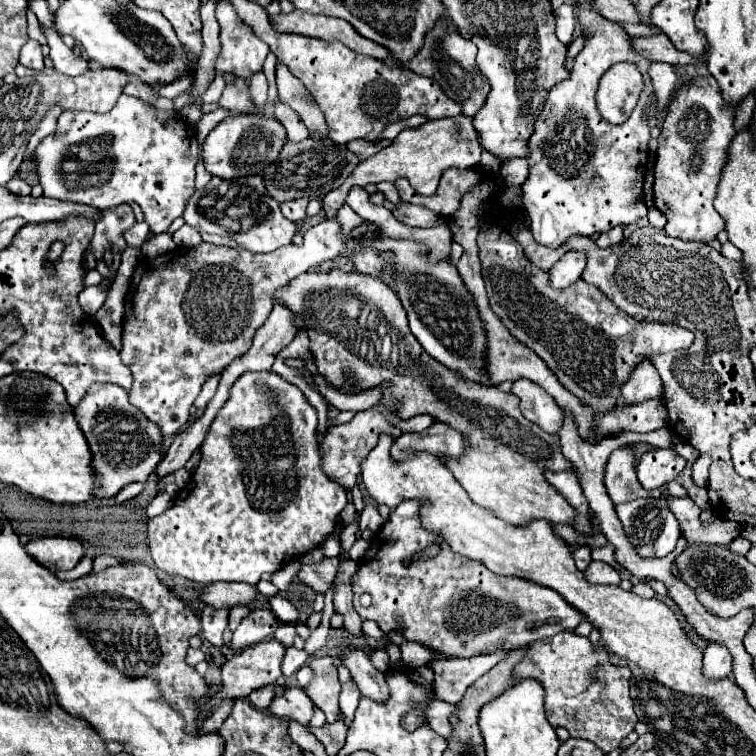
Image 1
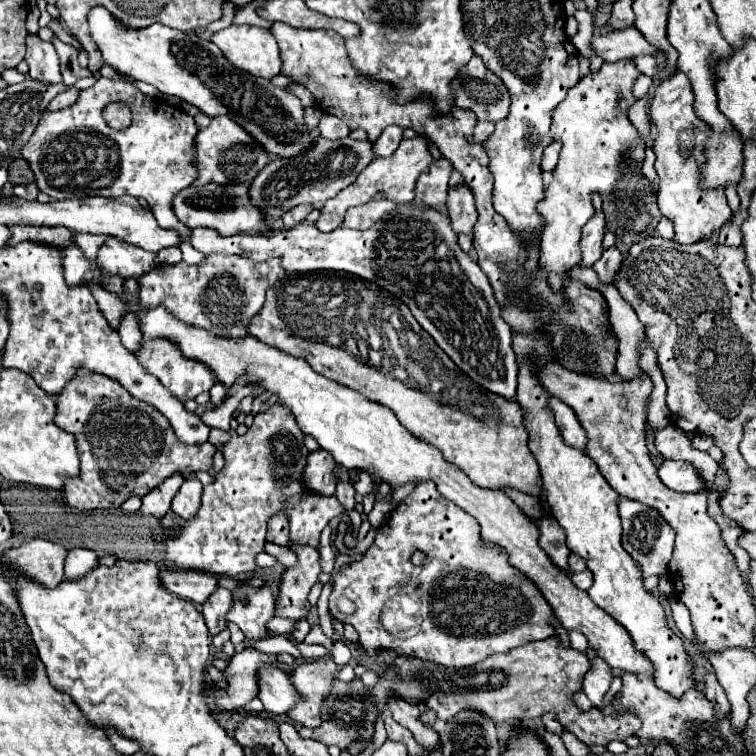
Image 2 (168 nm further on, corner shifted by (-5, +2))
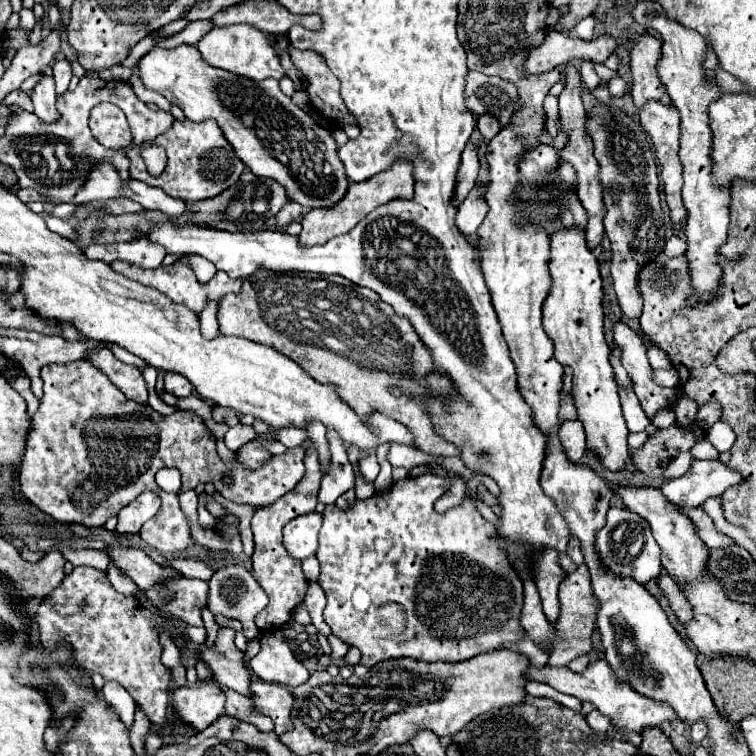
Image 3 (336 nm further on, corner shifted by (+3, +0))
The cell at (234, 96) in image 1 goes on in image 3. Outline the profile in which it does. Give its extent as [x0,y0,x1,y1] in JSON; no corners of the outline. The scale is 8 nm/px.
[137,46,349,210]

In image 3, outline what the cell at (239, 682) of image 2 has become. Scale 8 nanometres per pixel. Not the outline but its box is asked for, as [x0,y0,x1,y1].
[171,680,225,730]

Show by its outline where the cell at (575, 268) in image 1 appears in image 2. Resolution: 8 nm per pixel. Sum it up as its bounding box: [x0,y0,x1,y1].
[579,196,605,268]

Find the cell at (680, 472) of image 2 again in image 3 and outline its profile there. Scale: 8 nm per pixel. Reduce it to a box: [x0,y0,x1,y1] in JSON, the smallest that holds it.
[661,460,743,508]

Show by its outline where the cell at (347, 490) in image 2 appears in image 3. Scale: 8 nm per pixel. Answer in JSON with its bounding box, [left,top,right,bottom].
[305,424,329,470]

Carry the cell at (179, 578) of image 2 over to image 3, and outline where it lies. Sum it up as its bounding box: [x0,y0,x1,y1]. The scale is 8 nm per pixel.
[105,548,179,590]

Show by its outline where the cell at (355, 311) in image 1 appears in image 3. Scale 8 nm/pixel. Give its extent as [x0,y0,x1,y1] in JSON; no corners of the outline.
[217,272,461,456]

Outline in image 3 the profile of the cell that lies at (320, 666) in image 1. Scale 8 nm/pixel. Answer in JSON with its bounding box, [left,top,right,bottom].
[251,680,293,736]

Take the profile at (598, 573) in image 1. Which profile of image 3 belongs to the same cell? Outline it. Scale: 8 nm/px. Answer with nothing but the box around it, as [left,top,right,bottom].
[549,564,595,666]

